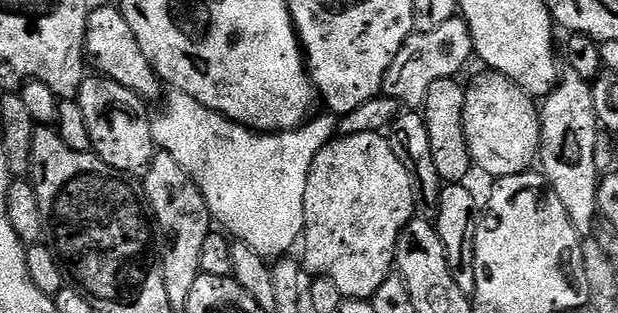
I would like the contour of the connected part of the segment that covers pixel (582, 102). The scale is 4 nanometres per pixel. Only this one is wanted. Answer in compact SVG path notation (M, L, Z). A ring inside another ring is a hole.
M566 70L561 73L558 85L547 94L540 104L542 118L542 147L540 171L556 190L556 198L564 202L572 226L579 236L586 238L599 219L598 181L600 173L596 166L596 142L600 125L596 106L592 102L592 87L580 74Z

